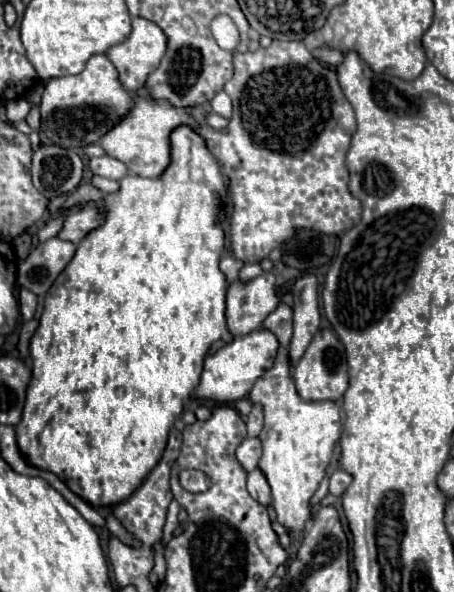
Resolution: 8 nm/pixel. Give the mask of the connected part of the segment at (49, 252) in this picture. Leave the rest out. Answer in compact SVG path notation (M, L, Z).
M49 238L41 242L27 260L23 260L17 268L17 284L43 296L55 278L63 272L63 268L71 262L77 246L73 242L61 238Z

